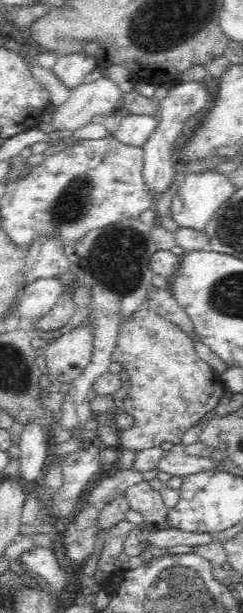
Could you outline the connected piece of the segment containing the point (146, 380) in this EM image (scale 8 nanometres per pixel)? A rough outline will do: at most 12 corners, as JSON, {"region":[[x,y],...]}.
{"region":[[147,305],[110,360],[130,377],[118,433],[138,452],[180,443],[225,395],[194,341]]}

